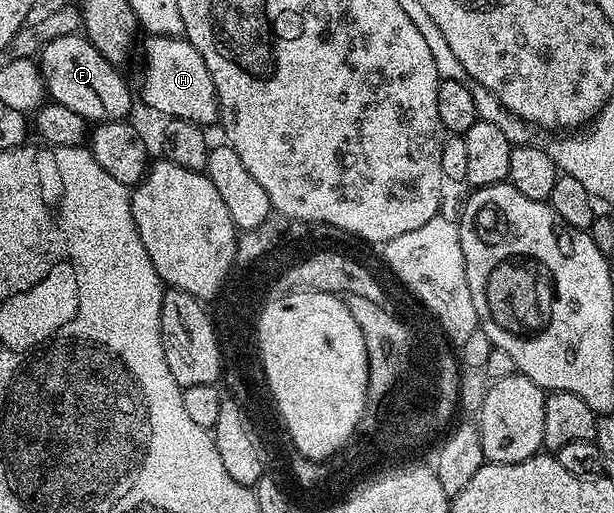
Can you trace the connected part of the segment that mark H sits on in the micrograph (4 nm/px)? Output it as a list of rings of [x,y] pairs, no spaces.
[[[159,34],[147,37],[146,67],[142,70],[142,102],[166,118],[188,118],[203,128],[217,123],[220,118],[216,88],[204,64],[204,56],[184,36],[169,38]]]

